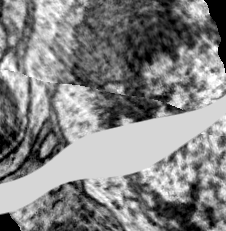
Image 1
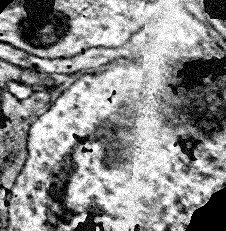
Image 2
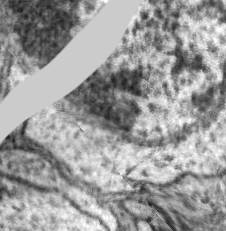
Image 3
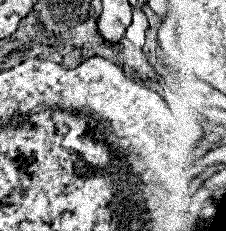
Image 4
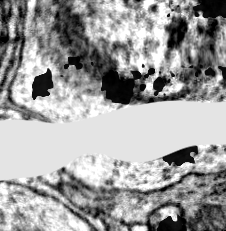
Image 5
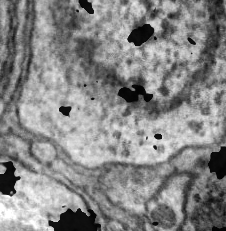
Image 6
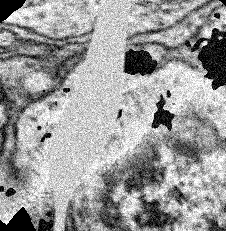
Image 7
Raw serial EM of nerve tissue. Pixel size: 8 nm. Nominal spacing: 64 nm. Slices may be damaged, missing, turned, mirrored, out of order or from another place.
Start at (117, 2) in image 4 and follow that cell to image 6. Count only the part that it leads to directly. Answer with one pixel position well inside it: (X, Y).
(165, 211)

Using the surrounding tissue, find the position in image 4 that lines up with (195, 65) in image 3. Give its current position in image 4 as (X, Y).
(18, 154)

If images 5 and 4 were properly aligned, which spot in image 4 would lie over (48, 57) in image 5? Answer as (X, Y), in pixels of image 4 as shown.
(156, 199)

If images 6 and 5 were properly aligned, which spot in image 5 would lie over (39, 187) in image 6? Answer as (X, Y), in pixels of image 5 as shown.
(44, 209)

